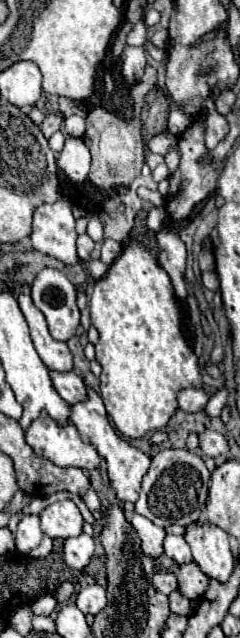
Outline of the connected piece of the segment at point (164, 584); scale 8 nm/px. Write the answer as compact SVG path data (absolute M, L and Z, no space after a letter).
M156 572L156 574L152 576L152 586L156 588L156 592L170 594L172 590L178 588L178 584L176 584L176 574L174 574L174 572Z

